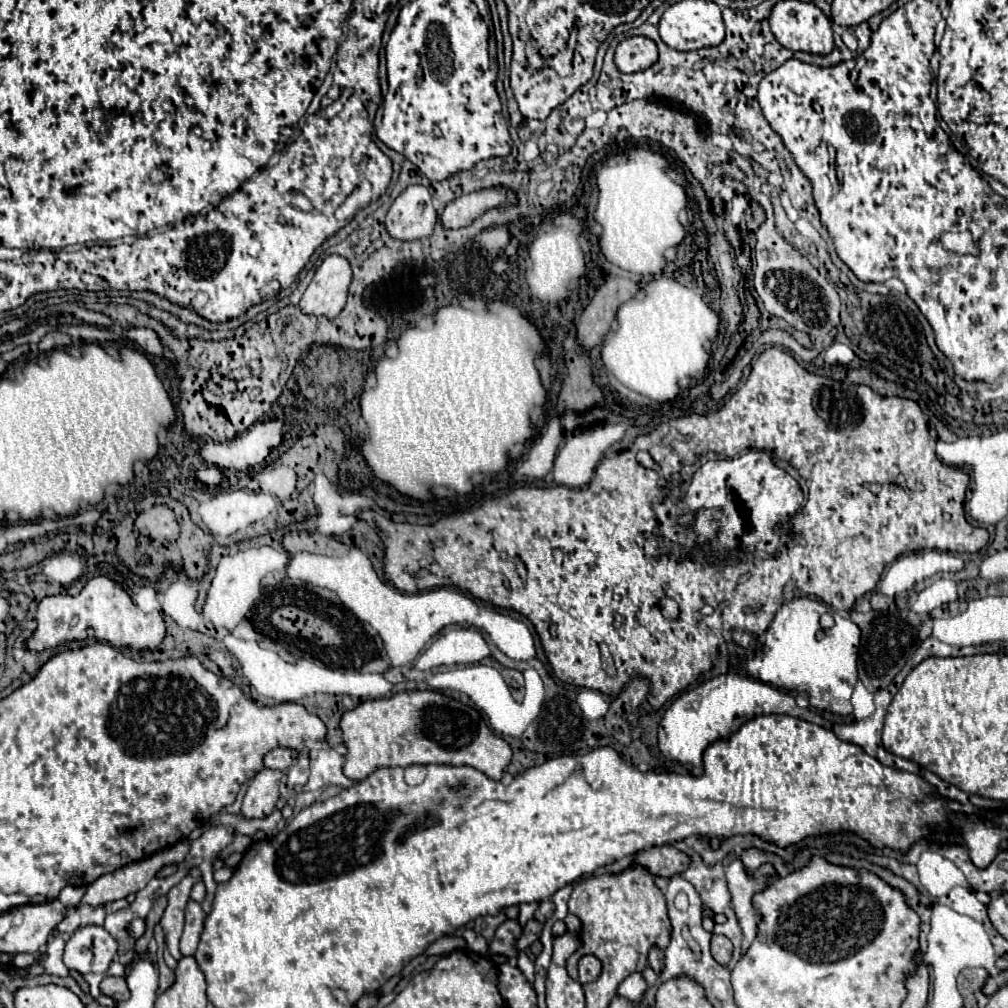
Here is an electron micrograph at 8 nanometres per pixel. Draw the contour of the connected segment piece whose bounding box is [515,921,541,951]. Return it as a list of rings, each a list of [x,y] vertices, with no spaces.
[[[529,921],[531,925],[525,925],[525,929],[523,929],[523,933],[521,933],[521,937],[517,939],[517,951],[525,951],[533,941],[537,941],[539,939],[539,935],[541,935],[541,925],[537,923],[537,921]]]

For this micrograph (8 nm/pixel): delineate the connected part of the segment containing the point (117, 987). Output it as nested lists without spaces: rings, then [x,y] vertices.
[[[105,975],[99,987],[101,987],[101,993],[107,995],[107,997],[113,997],[113,999],[117,999],[117,1001],[129,999],[129,989],[127,989],[127,983],[125,983],[123,977]]]

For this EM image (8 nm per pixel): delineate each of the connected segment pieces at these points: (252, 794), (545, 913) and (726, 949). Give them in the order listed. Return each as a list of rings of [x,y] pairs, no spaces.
[[[261,769],[249,783],[249,789],[243,797],[241,813],[245,817],[265,817],[275,809],[279,801],[279,781],[283,771],[279,769]]]
[[[549,899],[544,900],[539,904],[539,907],[534,915],[534,919],[544,924],[551,917],[553,910],[553,902]]]
[[[713,935],[713,939],[711,939],[711,955],[713,955],[713,959],[717,963],[727,965],[729,959],[731,959],[731,951],[733,951],[733,945],[725,935]]]

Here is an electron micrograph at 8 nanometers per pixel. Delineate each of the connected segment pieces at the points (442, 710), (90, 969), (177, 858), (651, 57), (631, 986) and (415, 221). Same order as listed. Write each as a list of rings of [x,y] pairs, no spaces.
[[[403,691],[383,699],[359,703],[341,717],[347,747],[343,775],[351,781],[365,779],[377,767],[409,765],[469,765],[491,779],[499,779],[511,759],[511,747],[491,733],[483,717],[439,691]]]
[[[101,925],[77,927],[65,943],[63,963],[79,973],[105,973],[117,953],[117,941]]]
[[[181,841],[175,847],[167,849],[165,853],[157,853],[153,857],[147,857],[145,861],[135,861],[113,873],[105,873],[87,887],[87,893],[83,895],[81,903],[107,905],[115,899],[123,899],[129,893],[143,889],[163,865],[181,863],[187,853],[189,853],[189,841]]]
[[[627,37],[615,49],[615,65],[623,73],[647,69],[657,61],[657,45],[647,37]]]
[[[633,973],[633,975],[629,975],[629,977],[619,985],[617,993],[623,995],[623,997],[627,997],[627,999],[639,999],[645,989],[647,989],[647,983],[645,983],[643,975],[641,975],[641,973]]]
[[[409,185],[391,205],[389,213],[387,213],[387,221],[385,227],[387,231],[401,241],[413,241],[413,239],[421,239],[433,233],[433,225],[437,221],[437,213],[431,205],[431,195],[423,185]]]

